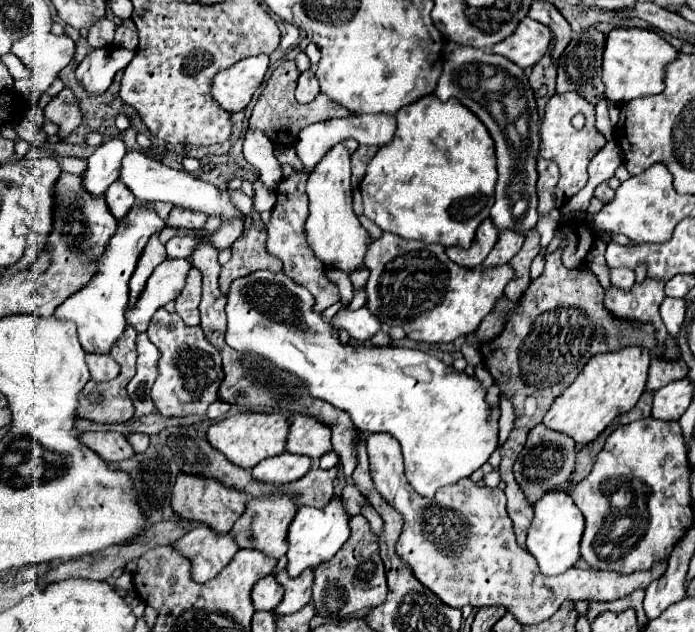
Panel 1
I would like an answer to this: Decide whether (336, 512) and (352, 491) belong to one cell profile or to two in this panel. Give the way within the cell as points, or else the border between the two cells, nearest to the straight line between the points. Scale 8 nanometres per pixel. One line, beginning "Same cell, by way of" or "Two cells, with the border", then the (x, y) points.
Two cells, with the border (342, 496), (342, 499), (345, 501), (345, 506), (347, 507), (348, 513), (351, 516)

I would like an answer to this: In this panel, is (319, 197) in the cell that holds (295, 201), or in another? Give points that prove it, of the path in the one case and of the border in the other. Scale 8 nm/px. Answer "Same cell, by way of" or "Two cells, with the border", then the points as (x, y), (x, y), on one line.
Two cells, with the border (309, 174), (305, 188), (309, 201), (309, 215), (304, 223), (305, 238), (308, 242), (309, 250), (312, 250), (316, 259), (325, 263), (326, 267)

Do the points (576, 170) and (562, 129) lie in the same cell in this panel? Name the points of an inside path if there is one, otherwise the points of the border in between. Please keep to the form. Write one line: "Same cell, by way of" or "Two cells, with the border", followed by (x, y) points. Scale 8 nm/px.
Same cell, by way of (576, 167)

